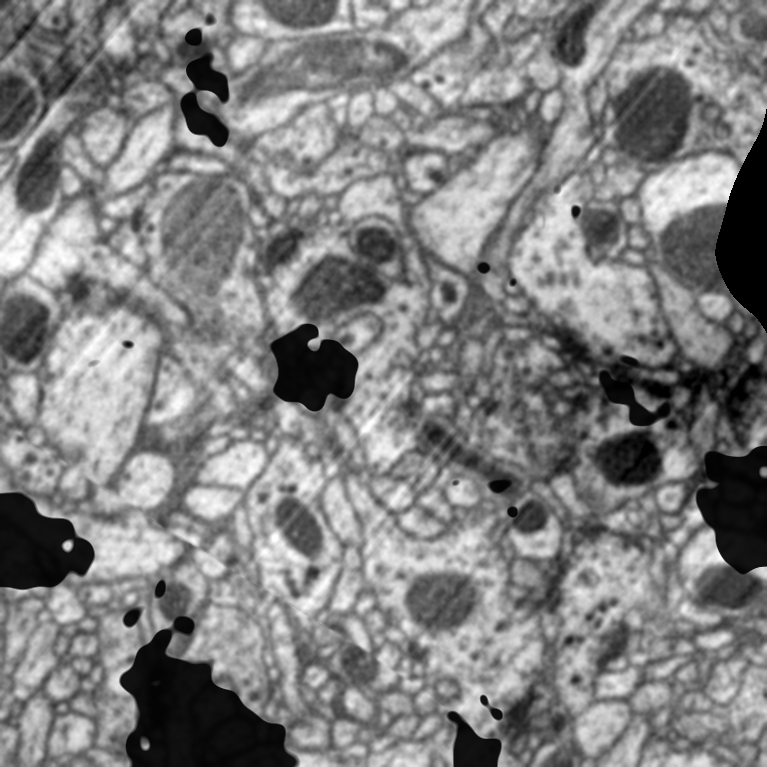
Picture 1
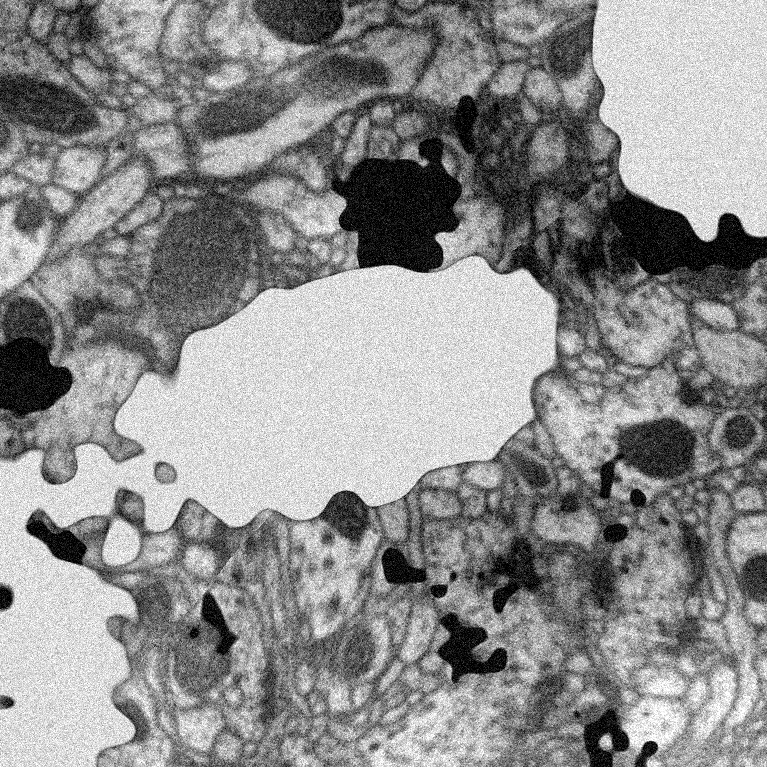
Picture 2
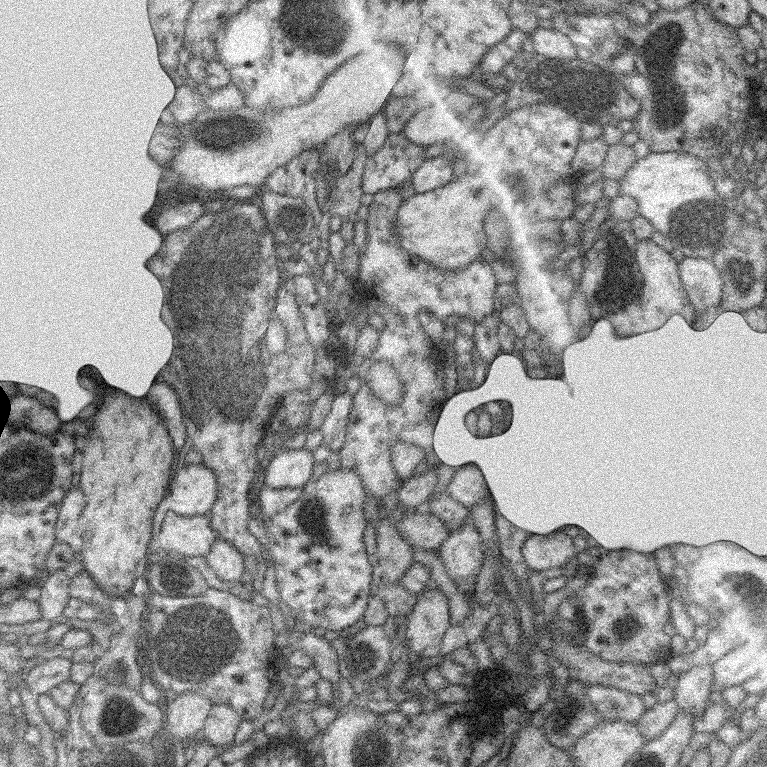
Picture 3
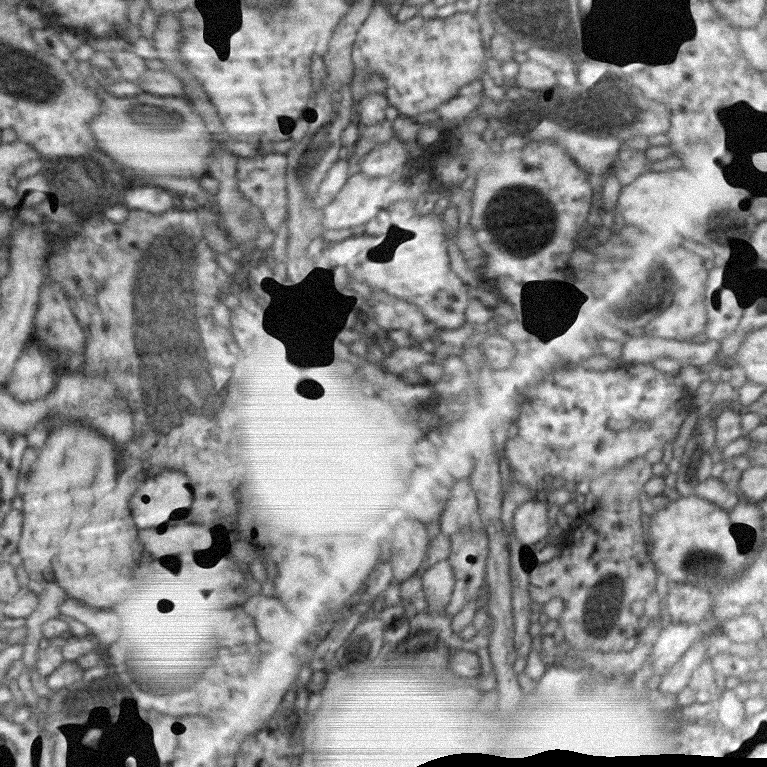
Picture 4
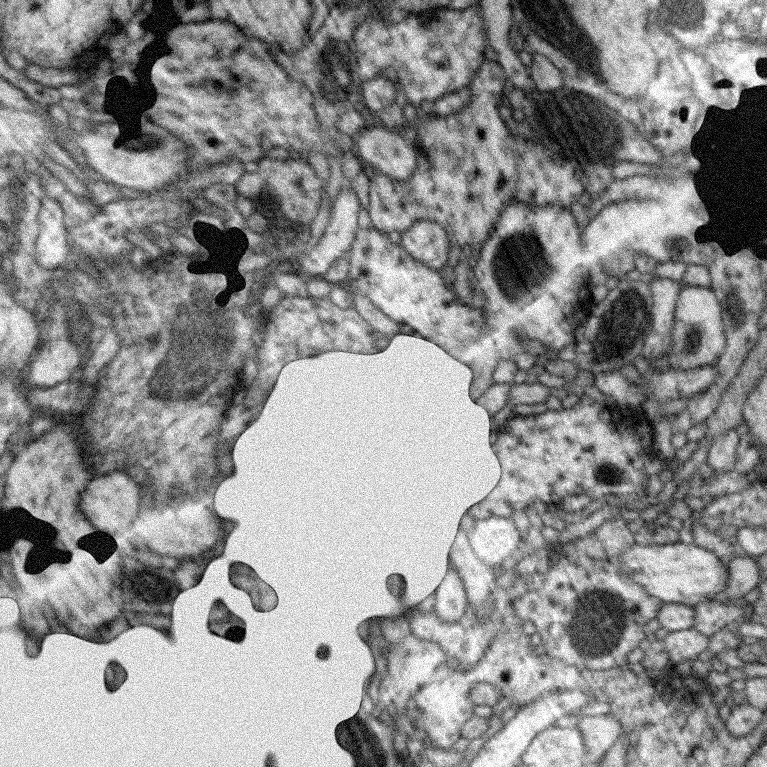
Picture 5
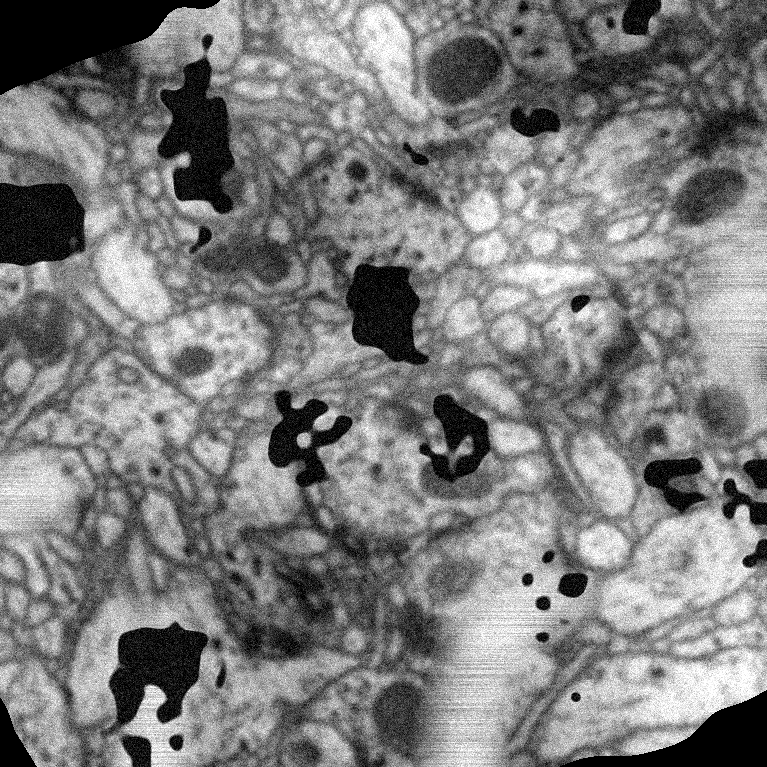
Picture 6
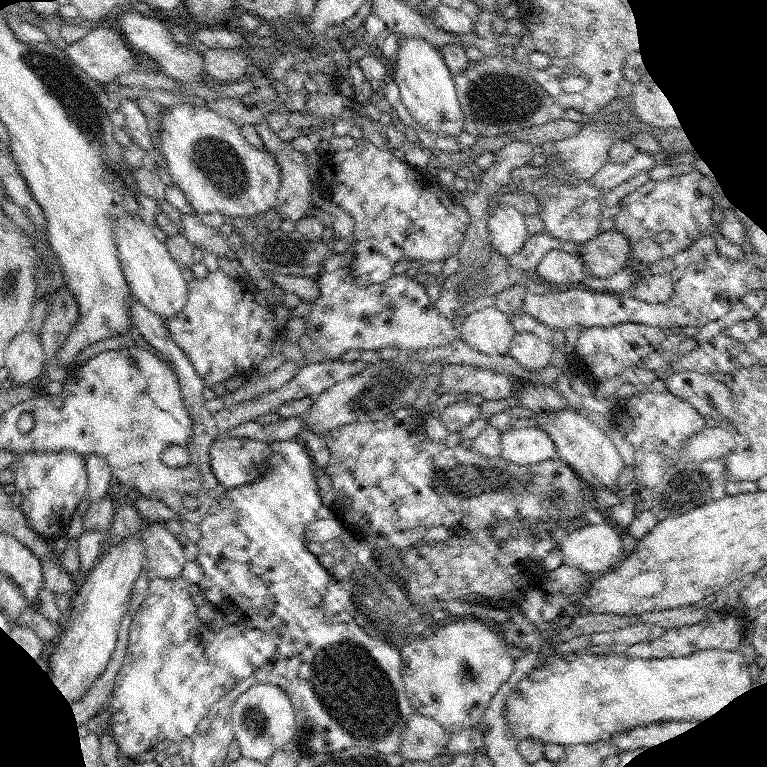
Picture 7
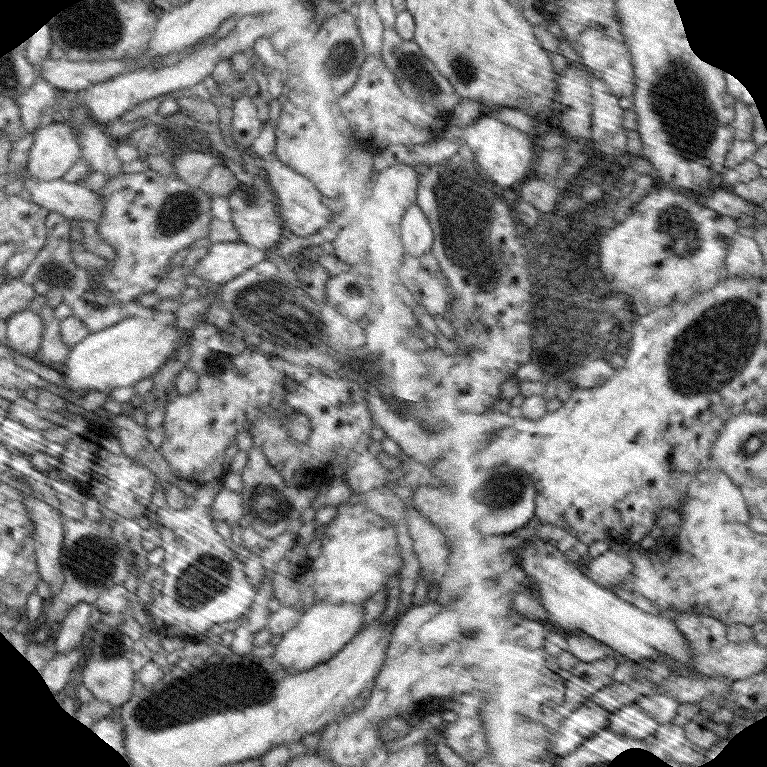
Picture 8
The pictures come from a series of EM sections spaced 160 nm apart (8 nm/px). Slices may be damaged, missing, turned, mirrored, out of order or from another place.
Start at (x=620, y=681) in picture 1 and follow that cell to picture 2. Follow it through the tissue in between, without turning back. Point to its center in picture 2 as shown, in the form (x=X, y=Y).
(x=655, y=681)

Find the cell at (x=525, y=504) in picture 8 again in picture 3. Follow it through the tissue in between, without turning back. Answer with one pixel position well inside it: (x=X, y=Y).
(x=433, y=173)

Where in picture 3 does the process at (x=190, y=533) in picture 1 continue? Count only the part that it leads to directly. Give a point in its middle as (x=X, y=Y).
(x=227, y=561)

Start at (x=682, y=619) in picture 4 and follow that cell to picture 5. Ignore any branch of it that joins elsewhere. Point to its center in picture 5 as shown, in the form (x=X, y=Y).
(x=674, y=617)

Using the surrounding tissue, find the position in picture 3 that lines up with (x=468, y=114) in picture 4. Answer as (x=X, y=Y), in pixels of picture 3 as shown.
(x=485, y=75)

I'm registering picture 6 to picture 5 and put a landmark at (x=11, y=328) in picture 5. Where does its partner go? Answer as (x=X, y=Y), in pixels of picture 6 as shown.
(x=540, y=742)

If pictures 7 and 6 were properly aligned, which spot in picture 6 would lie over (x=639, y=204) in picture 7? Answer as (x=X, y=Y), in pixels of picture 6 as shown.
(x=615, y=143)

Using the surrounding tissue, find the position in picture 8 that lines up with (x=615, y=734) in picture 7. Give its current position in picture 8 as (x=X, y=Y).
(x=718, y=100)

